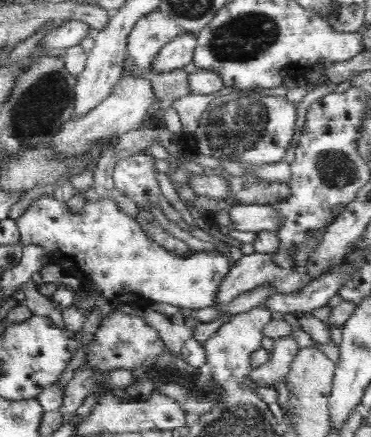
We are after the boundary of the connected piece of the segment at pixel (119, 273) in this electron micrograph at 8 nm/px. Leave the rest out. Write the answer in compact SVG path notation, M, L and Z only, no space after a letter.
M45 195L33 201L23 215L16 218L21 233L22 244L35 244L43 247L51 257L51 262L61 266L65 276L75 276L80 281L81 290L74 293L73 305L83 315L97 310L102 321L117 315L123 305L149 307L155 302L174 305L179 308L200 310L214 308L214 293L219 289L219 282L229 272L232 261L221 252L195 251L193 254L179 257L157 244L137 221L137 217L120 210L114 198L85 200L81 212L72 212L68 202L59 202L53 195Z

